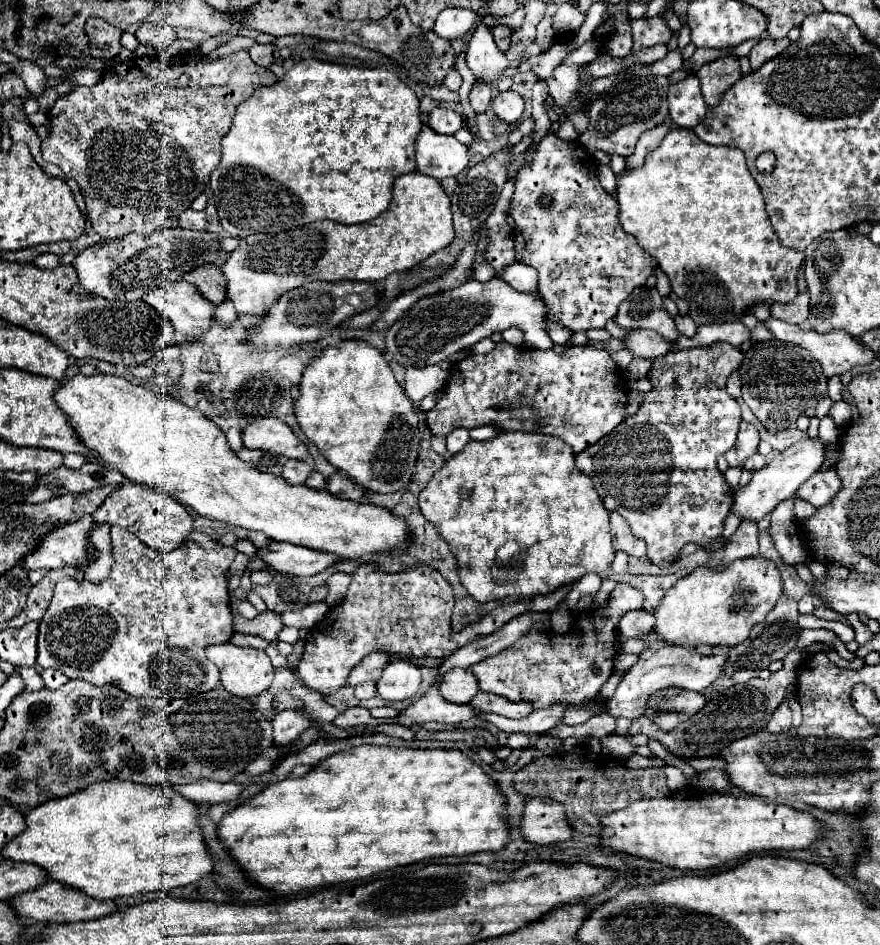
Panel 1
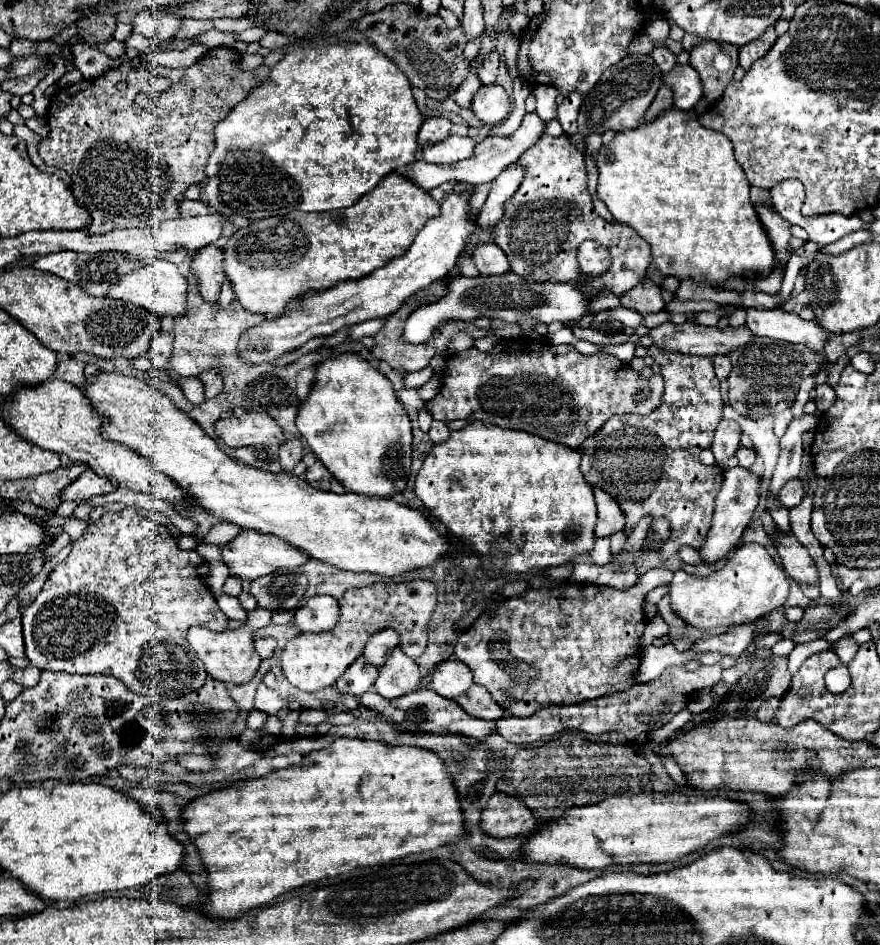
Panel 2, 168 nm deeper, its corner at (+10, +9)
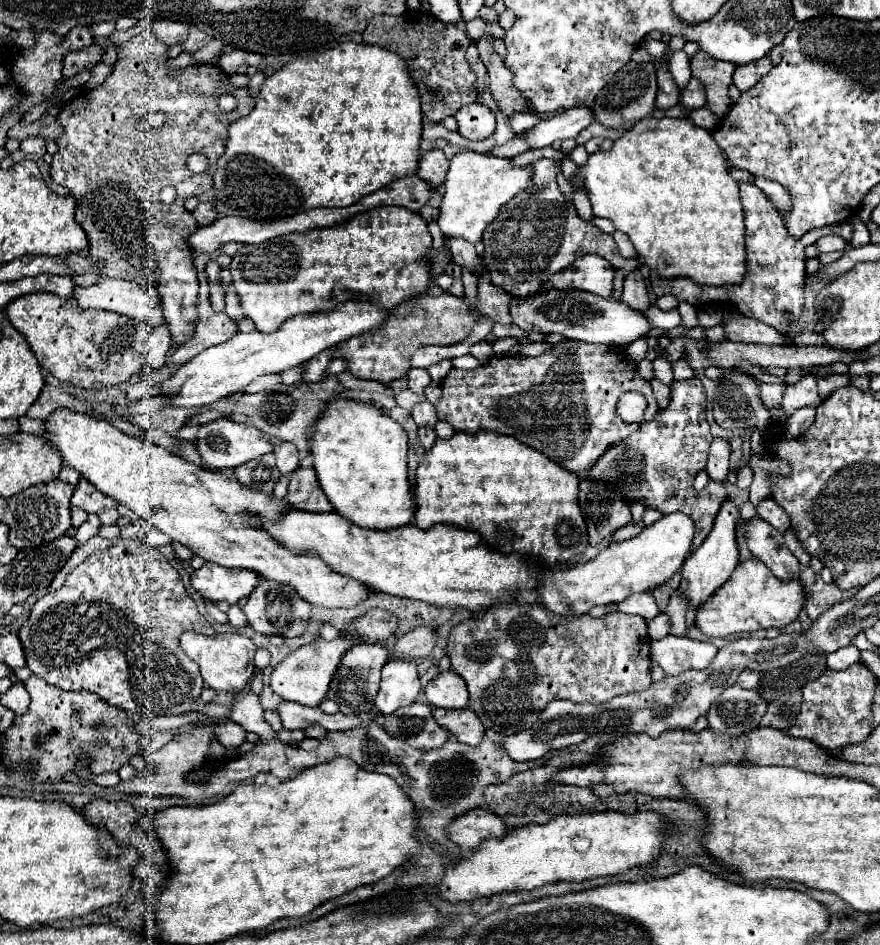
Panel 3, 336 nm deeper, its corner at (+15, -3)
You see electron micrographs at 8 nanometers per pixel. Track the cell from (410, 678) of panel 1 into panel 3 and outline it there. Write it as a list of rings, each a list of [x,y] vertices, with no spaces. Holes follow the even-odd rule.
[[[390,659],[382,667],[382,681],[376,695],[376,707],[388,715],[398,707],[406,707],[416,701],[420,693],[420,679],[414,661]]]

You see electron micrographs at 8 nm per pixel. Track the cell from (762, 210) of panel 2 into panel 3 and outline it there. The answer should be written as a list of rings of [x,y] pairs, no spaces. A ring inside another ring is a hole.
[[[740,183],[740,199],[744,207],[744,219],[746,219],[746,251],[748,251],[748,273],[742,283],[738,285],[720,285],[720,287],[704,287],[698,283],[692,283],[690,279],[660,279],[658,275],[652,275],[652,289],[658,297],[662,295],[674,295],[678,301],[688,301],[692,305],[734,305],[738,311],[746,317],[758,319],[762,323],[772,325],[776,331],[786,333],[790,319],[784,317],[784,313],[792,313],[792,319],[798,317],[804,305],[804,277],[806,277],[806,255],[804,247],[812,245],[818,237],[824,235],[840,235],[842,239],[850,241],[852,237],[852,225],[840,223],[836,227],[820,227],[808,231],[808,235],[802,235],[800,239],[792,237],[776,211],[776,207],[766,199],[766,195],[756,187],[748,183]]]

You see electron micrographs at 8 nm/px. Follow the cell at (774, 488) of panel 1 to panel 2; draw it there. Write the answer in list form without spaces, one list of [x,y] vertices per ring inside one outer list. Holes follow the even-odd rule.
[[[735,467],[735,469],[725,471],[723,487],[715,499],[713,523],[711,523],[705,545],[699,549],[705,565],[713,565],[717,561],[723,561],[729,555],[729,551],[739,543],[743,531],[747,529],[747,525],[749,525],[749,521],[751,521],[751,517],[759,505],[759,487],[761,487],[761,479],[743,467]]]

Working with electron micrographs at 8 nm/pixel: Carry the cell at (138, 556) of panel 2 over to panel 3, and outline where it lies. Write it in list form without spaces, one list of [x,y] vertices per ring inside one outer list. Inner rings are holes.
[[[118,537],[112,547],[104,549],[104,551],[96,551],[92,553],[88,559],[84,559],[74,571],[70,571],[70,575],[66,577],[64,585],[54,591],[54,593],[48,593],[46,597],[38,599],[36,605],[32,607],[30,611],[30,617],[28,621],[18,629],[18,637],[20,637],[20,643],[24,647],[24,657],[26,657],[26,665],[28,669],[44,679],[48,685],[56,685],[64,691],[92,691],[96,695],[100,695],[104,701],[116,705],[116,707],[122,707],[126,709],[128,713],[134,713],[134,715],[140,715],[144,719],[150,719],[150,717],[158,717],[158,715],[184,715],[184,713],[190,713],[194,711],[196,707],[196,701],[200,697],[200,691],[202,691],[202,677],[200,677],[200,671],[198,671],[198,665],[188,657],[184,655],[184,651],[180,649],[178,645],[178,639],[184,631],[196,631],[196,633],[202,633],[202,635],[214,635],[214,627],[204,619],[204,615],[200,614],[194,599],[188,595],[182,579],[180,579],[180,573],[176,567],[172,567],[172,563],[166,559],[166,557],[160,557],[160,551],[142,543],[140,539],[126,539],[126,537]]]

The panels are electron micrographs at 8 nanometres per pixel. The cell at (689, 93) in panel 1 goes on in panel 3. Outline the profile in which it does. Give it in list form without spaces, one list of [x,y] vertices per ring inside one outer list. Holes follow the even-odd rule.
[[[690,79],[688,85],[682,89],[680,93],[680,105],[686,109],[686,111],[694,111],[694,109],[700,109],[704,107],[706,103],[706,95],[704,95],[704,85],[698,81],[698,79]]]

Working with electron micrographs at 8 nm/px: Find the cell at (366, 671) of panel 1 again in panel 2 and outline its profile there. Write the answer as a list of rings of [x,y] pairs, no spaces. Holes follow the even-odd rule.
[[[385,629],[373,635],[373,639],[369,639],[369,643],[363,649],[363,657],[367,659],[367,663],[381,667],[387,657],[391,655],[391,651],[399,645],[399,635],[393,629]]]

